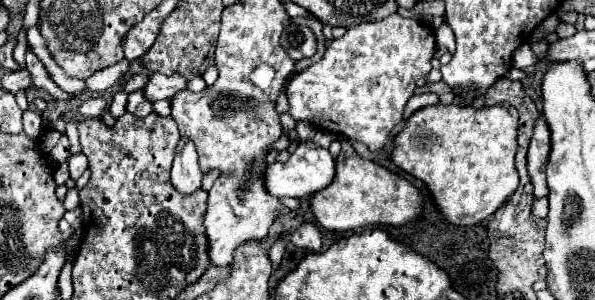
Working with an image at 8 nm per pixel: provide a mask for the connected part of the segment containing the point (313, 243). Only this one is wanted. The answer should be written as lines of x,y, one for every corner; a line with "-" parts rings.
303,222
291,236
291,242
299,248
307,248
311,252
321,250
321,230
315,222

